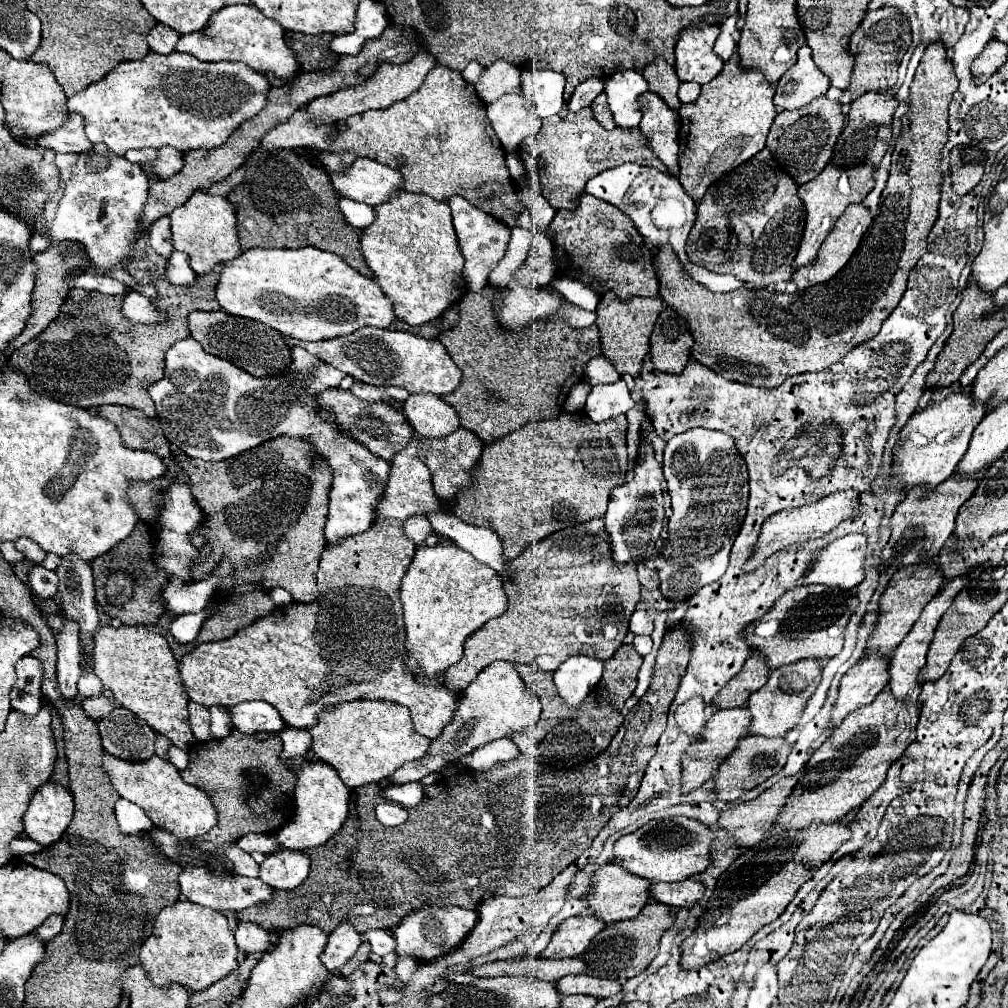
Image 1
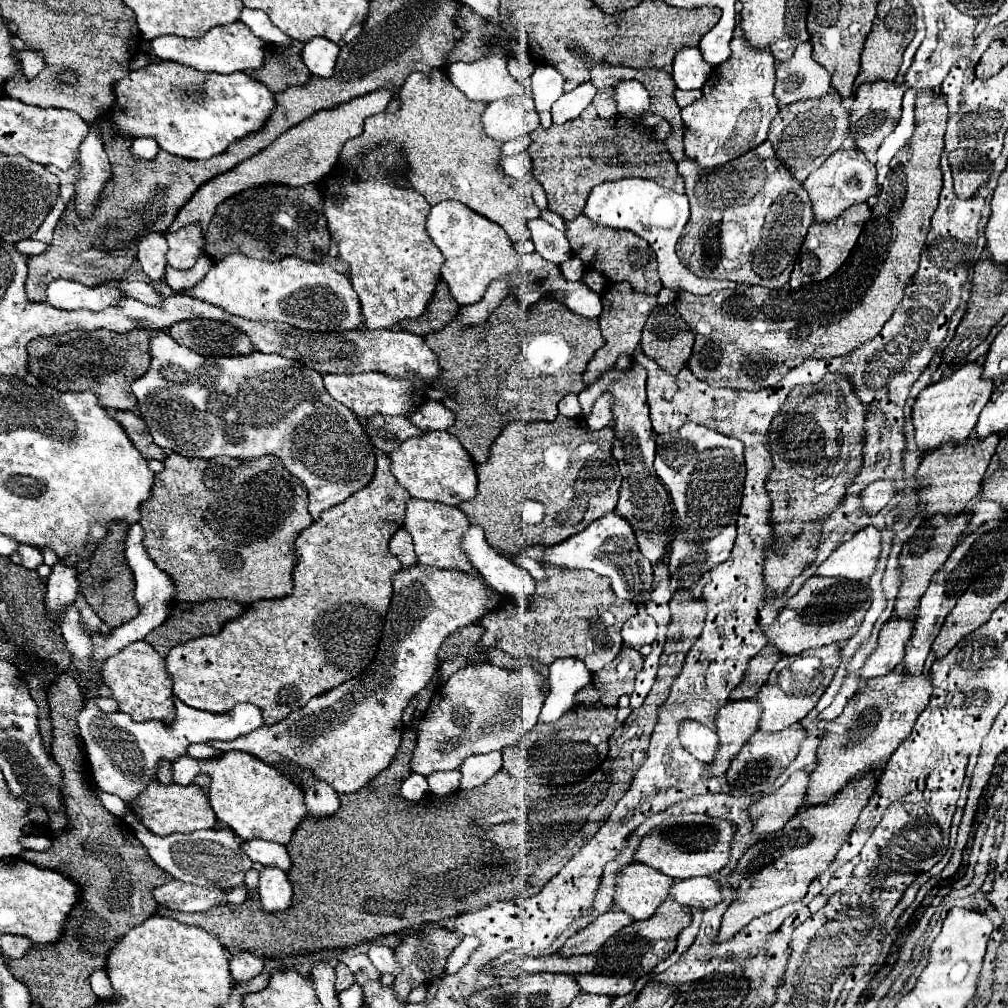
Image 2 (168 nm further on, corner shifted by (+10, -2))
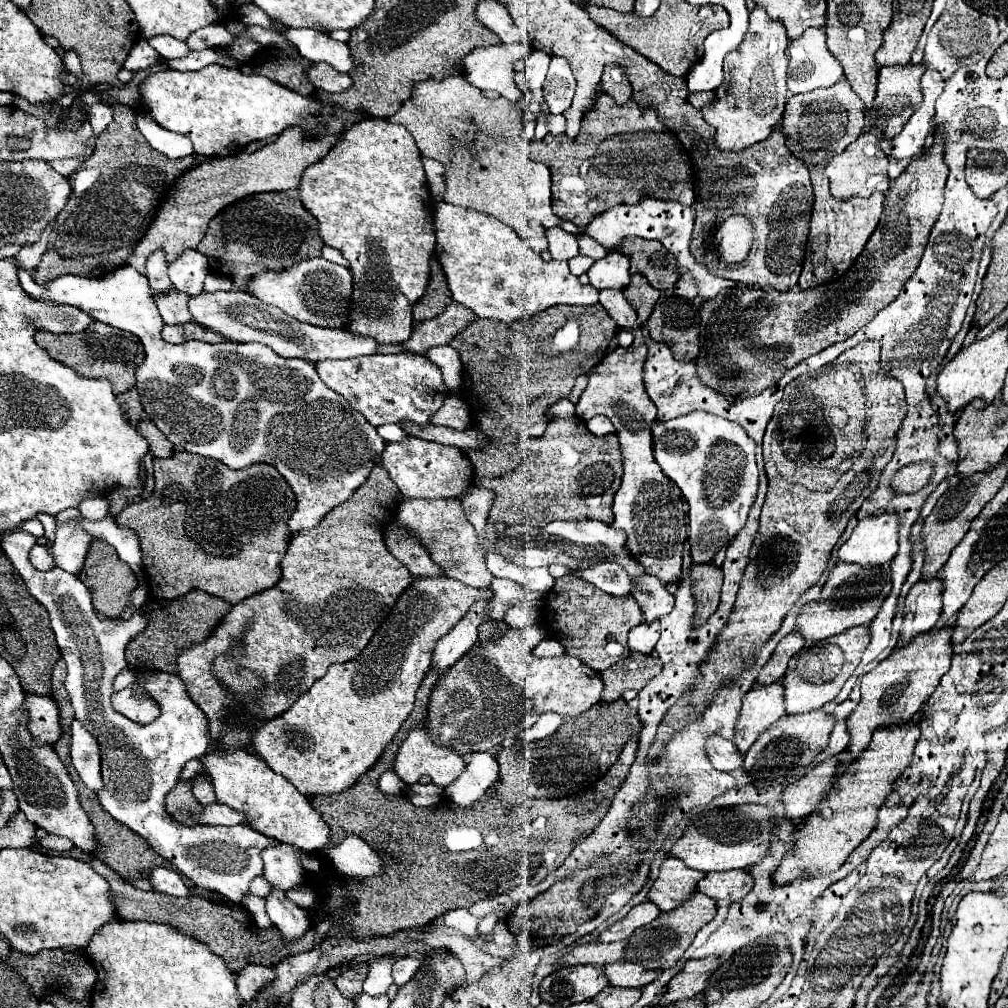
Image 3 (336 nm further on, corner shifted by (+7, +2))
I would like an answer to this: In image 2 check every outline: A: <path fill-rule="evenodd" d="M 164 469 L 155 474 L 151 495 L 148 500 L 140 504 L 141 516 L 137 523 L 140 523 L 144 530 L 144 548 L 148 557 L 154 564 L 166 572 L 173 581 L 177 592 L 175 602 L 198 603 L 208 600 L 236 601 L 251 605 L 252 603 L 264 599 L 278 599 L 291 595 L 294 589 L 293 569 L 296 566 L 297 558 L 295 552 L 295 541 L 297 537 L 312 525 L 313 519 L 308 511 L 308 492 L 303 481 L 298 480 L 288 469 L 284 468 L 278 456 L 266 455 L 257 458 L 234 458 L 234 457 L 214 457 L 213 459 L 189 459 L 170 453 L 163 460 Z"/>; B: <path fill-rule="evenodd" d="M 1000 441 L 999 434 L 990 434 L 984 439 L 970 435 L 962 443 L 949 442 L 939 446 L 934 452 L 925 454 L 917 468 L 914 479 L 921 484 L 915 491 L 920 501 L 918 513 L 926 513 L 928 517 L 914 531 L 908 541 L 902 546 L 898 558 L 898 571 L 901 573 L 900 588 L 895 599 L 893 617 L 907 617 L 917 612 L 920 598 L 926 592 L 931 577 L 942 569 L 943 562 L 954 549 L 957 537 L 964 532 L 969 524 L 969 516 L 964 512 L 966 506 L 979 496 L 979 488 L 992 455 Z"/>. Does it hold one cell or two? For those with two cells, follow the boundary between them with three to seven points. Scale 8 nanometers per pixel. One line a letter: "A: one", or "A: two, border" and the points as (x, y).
A: one
B: two, border (964, 513), (959, 512), (950, 517), (943, 513), (934, 513), (928, 517)

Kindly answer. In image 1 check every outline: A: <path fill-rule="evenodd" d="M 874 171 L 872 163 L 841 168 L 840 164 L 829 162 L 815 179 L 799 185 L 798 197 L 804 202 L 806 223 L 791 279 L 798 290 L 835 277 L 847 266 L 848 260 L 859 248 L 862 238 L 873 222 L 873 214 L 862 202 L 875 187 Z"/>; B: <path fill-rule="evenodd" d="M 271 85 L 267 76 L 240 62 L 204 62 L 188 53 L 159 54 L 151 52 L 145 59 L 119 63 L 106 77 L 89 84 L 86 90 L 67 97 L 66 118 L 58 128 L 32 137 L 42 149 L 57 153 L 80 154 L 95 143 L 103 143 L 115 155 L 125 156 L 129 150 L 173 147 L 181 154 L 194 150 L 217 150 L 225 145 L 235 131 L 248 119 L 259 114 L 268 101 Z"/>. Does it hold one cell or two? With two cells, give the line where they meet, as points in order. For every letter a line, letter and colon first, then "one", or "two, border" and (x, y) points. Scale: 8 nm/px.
A: two, border (861, 204), (851, 203), (834, 222), (832, 229), (819, 245), (815, 257), (795, 270)
B: two, border (66, 112), (77, 112), (83, 118), (84, 132), (92, 144)

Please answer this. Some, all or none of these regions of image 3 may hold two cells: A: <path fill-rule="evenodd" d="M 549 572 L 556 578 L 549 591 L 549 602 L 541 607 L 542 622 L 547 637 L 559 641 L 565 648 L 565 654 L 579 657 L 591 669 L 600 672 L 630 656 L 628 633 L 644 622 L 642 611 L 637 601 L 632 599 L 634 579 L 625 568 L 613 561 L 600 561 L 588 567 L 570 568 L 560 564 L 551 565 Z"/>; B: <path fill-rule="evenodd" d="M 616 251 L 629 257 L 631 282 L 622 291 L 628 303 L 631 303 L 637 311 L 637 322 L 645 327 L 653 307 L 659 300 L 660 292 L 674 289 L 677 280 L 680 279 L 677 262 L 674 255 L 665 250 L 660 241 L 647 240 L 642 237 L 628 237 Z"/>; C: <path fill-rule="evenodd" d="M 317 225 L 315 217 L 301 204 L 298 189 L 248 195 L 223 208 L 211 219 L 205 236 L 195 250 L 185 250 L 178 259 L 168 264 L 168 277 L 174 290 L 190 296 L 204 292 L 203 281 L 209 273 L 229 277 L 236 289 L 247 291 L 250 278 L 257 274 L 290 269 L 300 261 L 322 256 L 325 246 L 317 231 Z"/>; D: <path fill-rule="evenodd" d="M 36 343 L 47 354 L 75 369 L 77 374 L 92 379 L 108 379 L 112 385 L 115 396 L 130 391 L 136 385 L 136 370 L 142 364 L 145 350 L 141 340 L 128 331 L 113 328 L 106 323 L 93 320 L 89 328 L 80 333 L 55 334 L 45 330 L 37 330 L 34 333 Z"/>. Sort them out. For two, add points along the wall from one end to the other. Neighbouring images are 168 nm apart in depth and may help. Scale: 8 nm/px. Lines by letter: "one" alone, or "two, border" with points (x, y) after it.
A: two, border (556, 578), (564, 574), (576, 575), (613, 595), (631, 597)
B: two, border (632, 274), (642, 274), (660, 291)
C: two, border (194, 250), (200, 252), (207, 259), (207, 268), (210, 272)
D: one

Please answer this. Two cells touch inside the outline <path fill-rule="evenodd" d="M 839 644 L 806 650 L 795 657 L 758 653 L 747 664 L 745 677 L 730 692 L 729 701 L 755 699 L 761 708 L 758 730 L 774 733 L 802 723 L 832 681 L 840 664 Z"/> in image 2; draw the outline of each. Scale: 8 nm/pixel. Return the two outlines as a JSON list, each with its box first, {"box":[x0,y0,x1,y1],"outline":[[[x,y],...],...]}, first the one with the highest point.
[{"box":[755,644,840,733],"outline":[[[831,644],[812,648],[795,657],[781,656],[755,697],[762,708],[758,730],[769,733],[782,731],[791,725],[802,723],[804,717],[813,712],[840,664],[839,646]]]},{"box":[729,653,781,701],"outline":[[[758,653],[747,664],[745,677],[740,684],[730,692],[729,701],[744,701],[747,699],[755,699],[758,690],[764,685],[768,679],[770,671],[781,659],[781,655],[766,655],[766,653]]]}]

